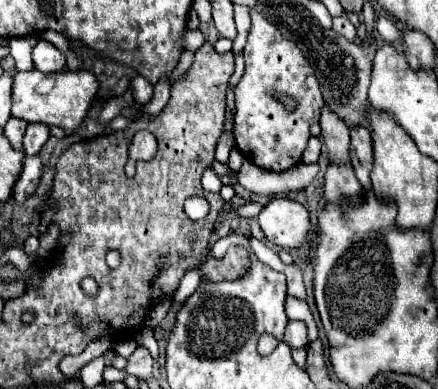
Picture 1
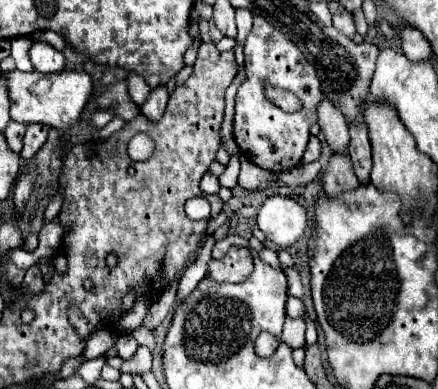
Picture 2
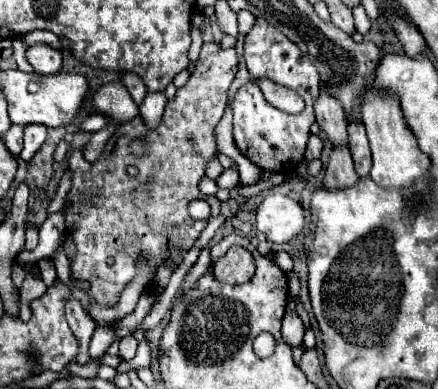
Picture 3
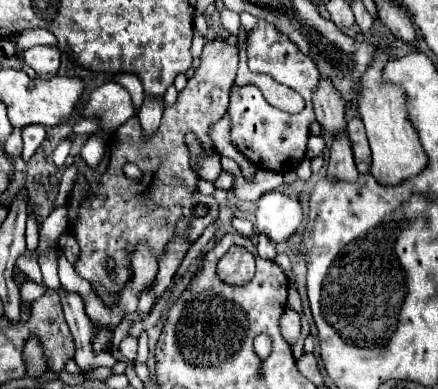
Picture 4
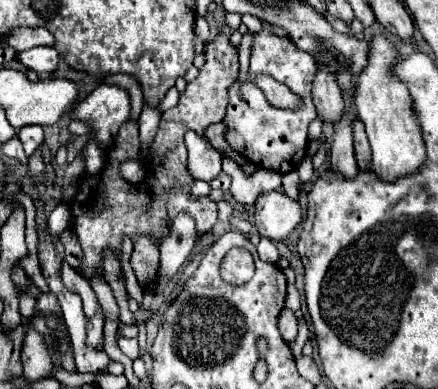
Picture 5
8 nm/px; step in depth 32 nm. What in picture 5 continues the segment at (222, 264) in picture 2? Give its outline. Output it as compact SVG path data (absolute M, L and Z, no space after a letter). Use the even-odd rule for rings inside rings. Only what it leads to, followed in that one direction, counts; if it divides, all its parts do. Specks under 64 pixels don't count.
M232 248L230 254L220 264L220 276L222 280L240 286L246 284L254 276L254 258L244 248Z

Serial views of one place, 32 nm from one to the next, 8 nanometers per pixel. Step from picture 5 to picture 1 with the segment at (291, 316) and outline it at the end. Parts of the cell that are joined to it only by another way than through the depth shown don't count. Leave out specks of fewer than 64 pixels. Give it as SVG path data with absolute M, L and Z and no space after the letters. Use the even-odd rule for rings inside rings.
M290 320L286 326L286 342L290 348L306 348L308 342L308 328L302 320Z

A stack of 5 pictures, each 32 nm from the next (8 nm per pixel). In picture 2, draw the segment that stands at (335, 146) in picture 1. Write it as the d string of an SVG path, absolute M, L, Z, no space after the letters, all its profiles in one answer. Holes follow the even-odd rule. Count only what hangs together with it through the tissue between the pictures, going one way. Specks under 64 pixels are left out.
M322 100L318 106L318 124L322 128L322 134L326 138L326 144L330 146L332 154L348 154L348 124L344 116L332 106L332 102Z

